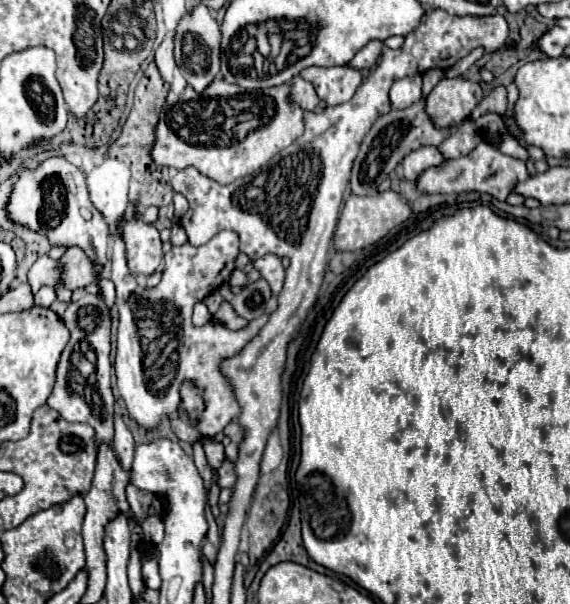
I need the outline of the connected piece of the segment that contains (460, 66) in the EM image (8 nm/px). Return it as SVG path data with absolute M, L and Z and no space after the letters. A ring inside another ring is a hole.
M483 47L474 49L467 57L459 60L453 67L446 71L447 78L455 78L464 75L470 67L485 53Z

